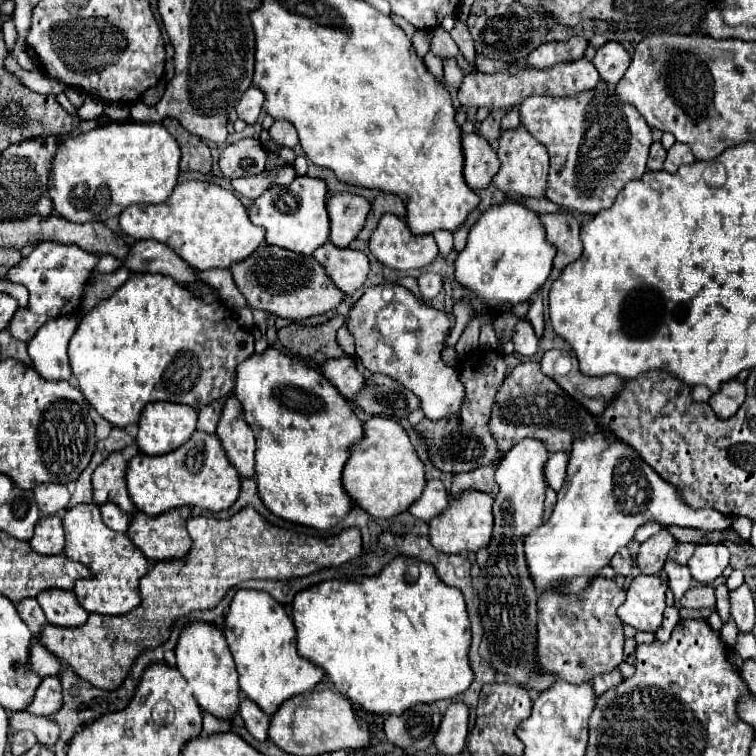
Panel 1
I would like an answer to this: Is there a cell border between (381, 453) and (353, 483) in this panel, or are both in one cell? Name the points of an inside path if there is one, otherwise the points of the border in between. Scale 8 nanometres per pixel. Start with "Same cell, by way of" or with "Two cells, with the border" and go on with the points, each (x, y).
Same cell, by way of (375, 473)

